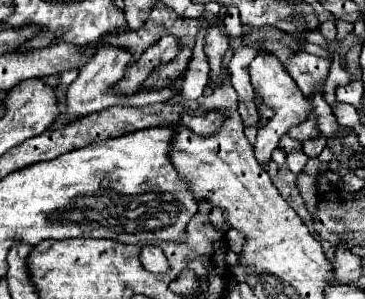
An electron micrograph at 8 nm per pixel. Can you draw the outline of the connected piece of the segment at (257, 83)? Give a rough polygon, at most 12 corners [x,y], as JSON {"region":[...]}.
{"region":[[261,51],[251,85],[275,117],[257,131],[255,157],[269,163],[279,139],[311,115],[281,61]]}

